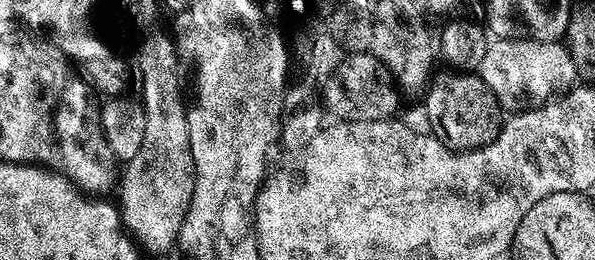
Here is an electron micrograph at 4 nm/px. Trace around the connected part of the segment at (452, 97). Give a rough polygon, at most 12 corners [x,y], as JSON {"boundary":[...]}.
{"boundary":[[434,75],[423,96],[428,131],[451,152],[501,131],[480,75]]}

